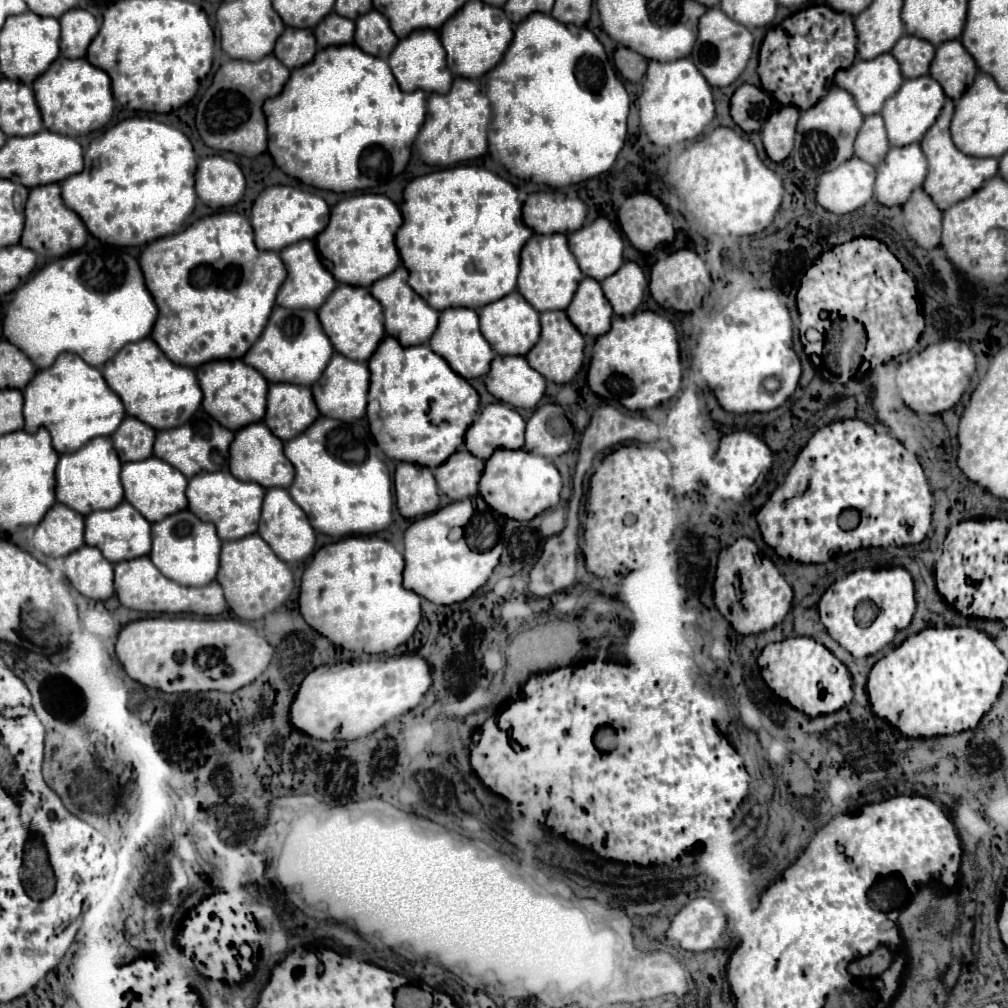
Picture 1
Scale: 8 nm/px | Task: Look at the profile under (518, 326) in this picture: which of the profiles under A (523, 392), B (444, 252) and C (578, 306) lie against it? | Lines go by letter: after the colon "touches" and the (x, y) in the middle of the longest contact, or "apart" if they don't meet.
A: touches (511, 354)
B: touches (497, 299)
C: apart

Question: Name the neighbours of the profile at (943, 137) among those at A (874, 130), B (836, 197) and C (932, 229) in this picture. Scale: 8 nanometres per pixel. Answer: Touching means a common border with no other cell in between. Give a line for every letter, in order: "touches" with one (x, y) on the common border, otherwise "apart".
A: apart
B: apart
C: touches (931, 199)

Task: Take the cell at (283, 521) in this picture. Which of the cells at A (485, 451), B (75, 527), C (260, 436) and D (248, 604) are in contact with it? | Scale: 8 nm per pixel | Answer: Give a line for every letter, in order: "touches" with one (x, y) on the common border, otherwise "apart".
A: apart
B: apart
C: touches (276, 487)
D: touches (272, 549)

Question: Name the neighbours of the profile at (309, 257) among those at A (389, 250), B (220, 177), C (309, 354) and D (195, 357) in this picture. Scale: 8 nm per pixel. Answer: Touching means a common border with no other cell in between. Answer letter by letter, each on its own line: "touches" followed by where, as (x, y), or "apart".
A: touches (317, 252)
B: apart
C: touches (295, 308)
D: touches (284, 277)

